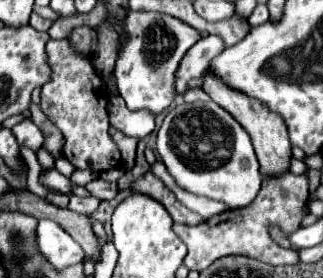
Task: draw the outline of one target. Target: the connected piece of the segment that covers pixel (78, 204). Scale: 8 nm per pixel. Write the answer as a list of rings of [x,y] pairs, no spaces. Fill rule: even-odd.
[[[73,194],[73,196],[71,196],[71,202],[69,202],[69,210],[91,216],[91,214],[97,210],[99,202],[101,202],[101,200],[97,200],[95,196],[91,196],[91,198],[79,198],[79,196]]]

